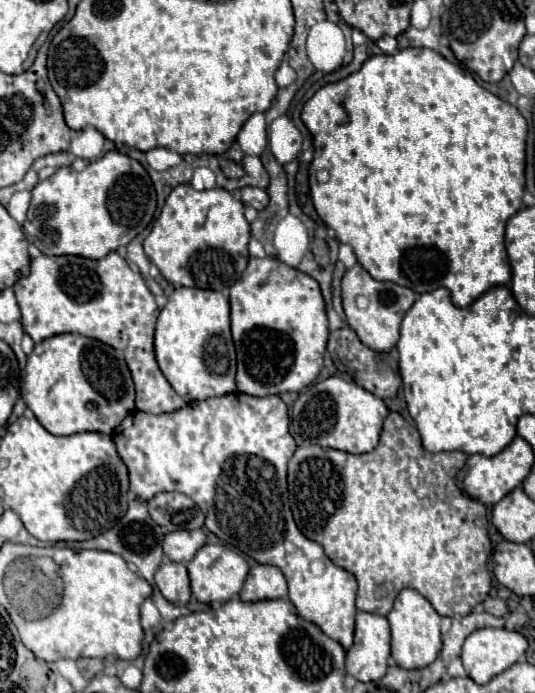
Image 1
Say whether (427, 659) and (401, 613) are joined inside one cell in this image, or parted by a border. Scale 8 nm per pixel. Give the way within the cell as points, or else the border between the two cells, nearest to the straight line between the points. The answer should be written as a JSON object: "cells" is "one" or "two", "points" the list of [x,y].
{"cells":"one","points":[[412,637]]}

